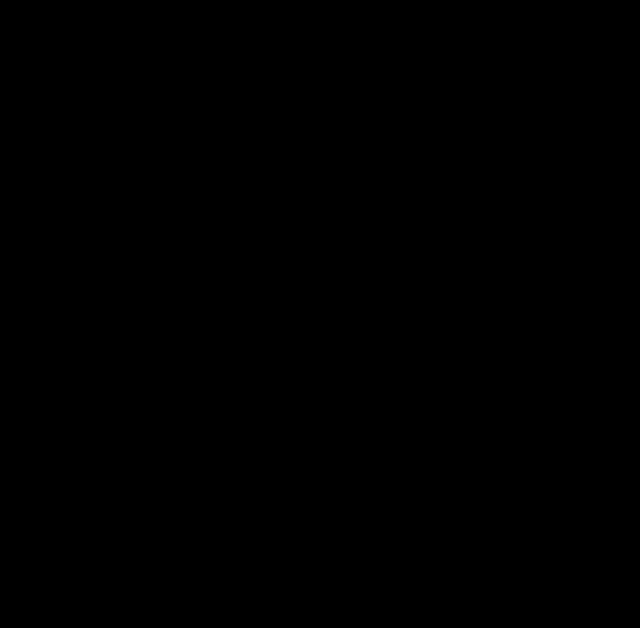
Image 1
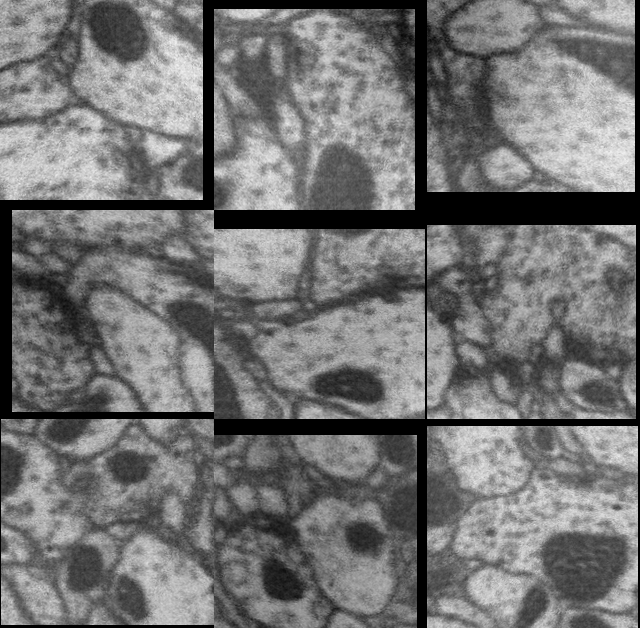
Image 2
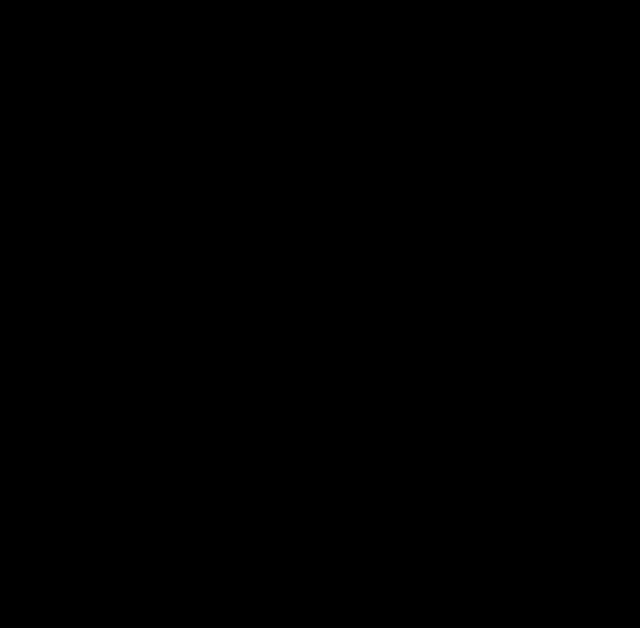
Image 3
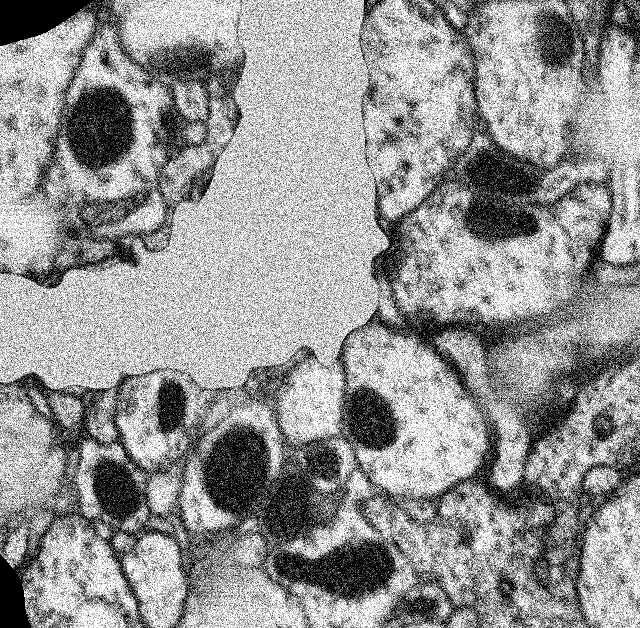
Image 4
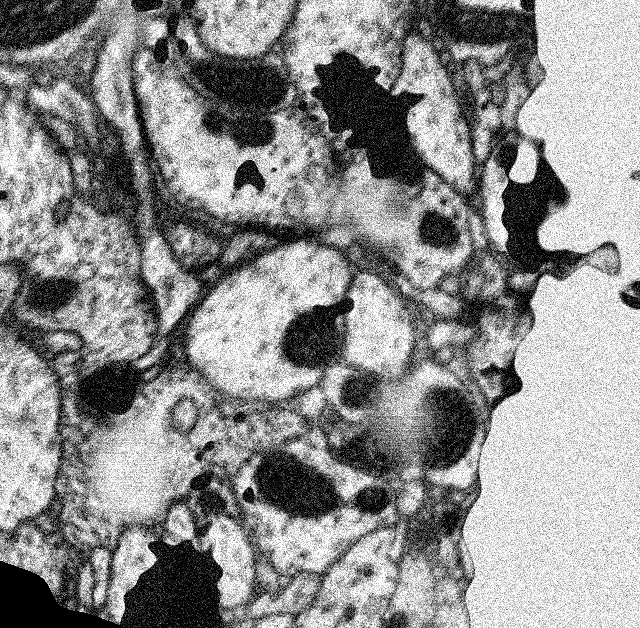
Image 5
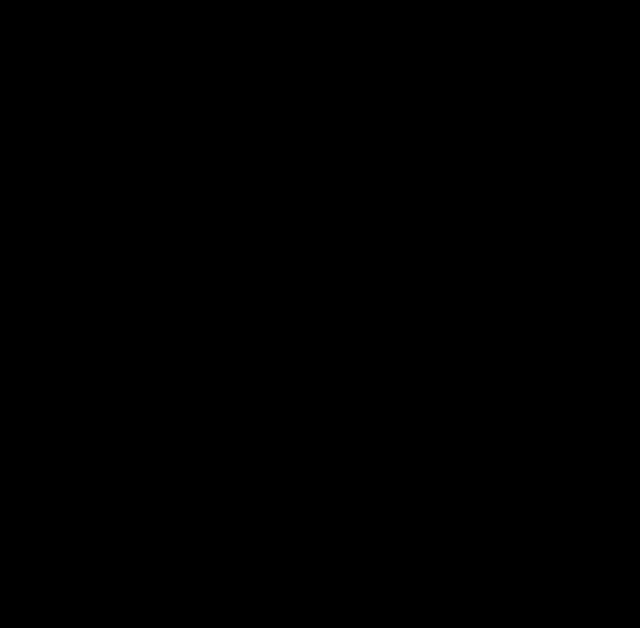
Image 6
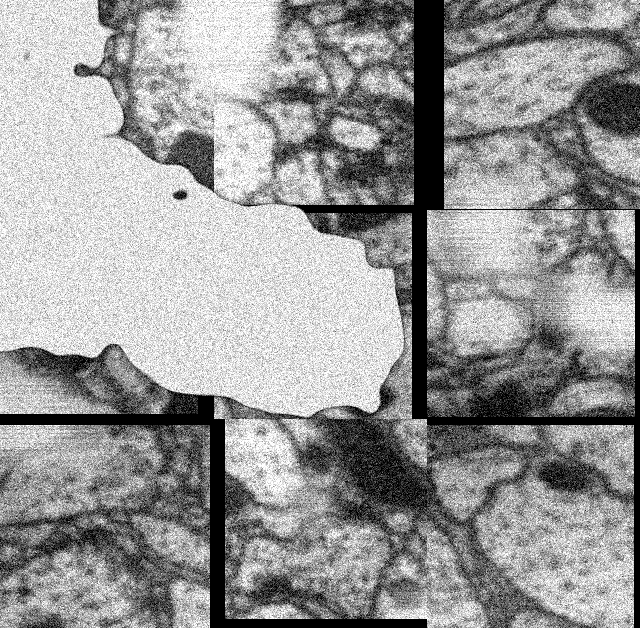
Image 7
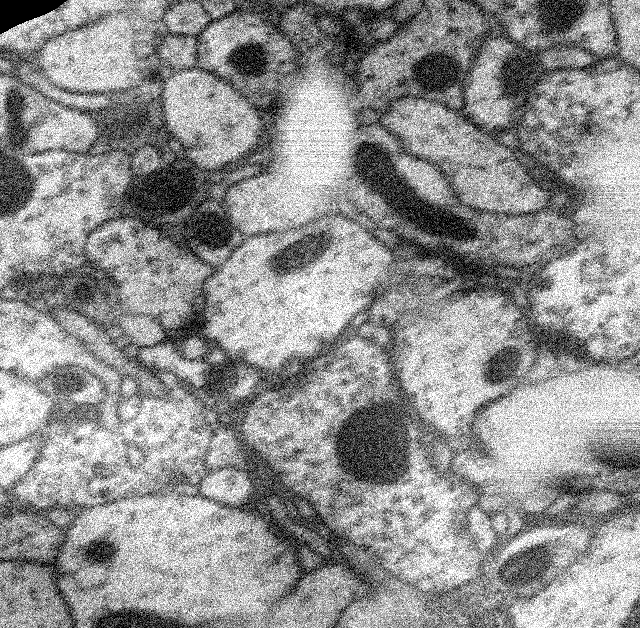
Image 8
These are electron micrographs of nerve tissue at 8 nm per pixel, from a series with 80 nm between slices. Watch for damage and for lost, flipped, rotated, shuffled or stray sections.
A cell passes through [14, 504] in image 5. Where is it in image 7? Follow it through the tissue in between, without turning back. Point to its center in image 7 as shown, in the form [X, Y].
[560, 538]

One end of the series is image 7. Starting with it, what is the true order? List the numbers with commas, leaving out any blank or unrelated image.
7, 8, 2, 4, 5

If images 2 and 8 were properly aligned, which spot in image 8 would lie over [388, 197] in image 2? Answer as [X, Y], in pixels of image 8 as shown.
[322, 459]

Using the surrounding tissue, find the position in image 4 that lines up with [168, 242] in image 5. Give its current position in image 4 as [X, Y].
[555, 366]

